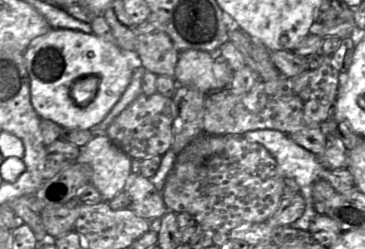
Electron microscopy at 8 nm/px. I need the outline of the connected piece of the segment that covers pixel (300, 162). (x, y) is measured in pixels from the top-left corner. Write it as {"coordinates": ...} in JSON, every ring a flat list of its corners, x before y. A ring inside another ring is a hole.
{"coordinates":[[257,129,243,133,242,137,248,142,259,143,264,146,276,160,282,175,296,181,300,187,300,194,305,201,305,209,302,216,293,222,290,227,308,231,311,221,317,215,313,207,312,187,317,180,323,179,323,172,326,170,320,164,318,157,292,141,289,135,278,130]]}

